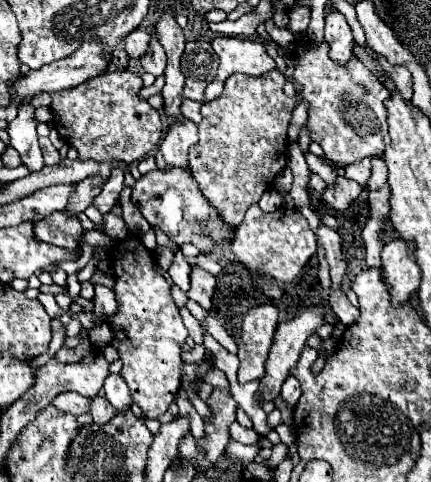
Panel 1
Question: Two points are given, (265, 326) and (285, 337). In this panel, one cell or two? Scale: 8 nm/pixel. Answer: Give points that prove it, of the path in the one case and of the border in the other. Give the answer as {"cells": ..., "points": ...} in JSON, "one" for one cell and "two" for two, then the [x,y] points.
{"cells":"two","points":[[258,383],[265,375],[265,364],[277,331],[277,326],[281,320]]}

